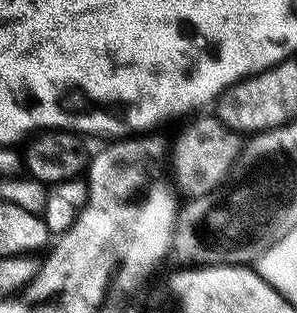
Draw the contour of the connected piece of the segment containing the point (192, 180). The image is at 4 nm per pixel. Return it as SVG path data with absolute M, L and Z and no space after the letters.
M217 115L201 116L194 118L199 120L191 119L191 124L175 138L174 145L171 143L168 148L168 172L172 177L173 187L179 193L182 191L186 198L208 194L223 183L234 168L244 143L239 133L218 121Z

